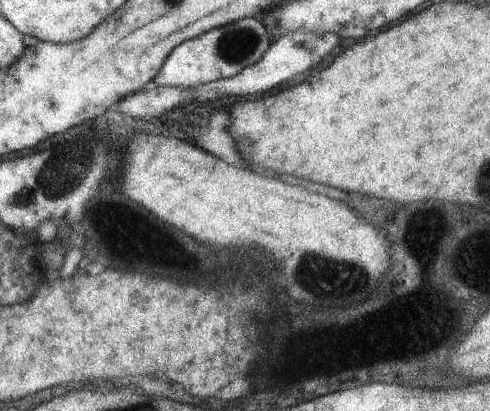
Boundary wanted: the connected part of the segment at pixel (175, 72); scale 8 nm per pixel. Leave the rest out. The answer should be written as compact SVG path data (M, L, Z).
M244 17L214 27L174 47L166 57L166 61L162 63L161 70L150 83L153 86L190 89L218 79L234 77L242 69L259 61L272 42L272 37L257 18Z

